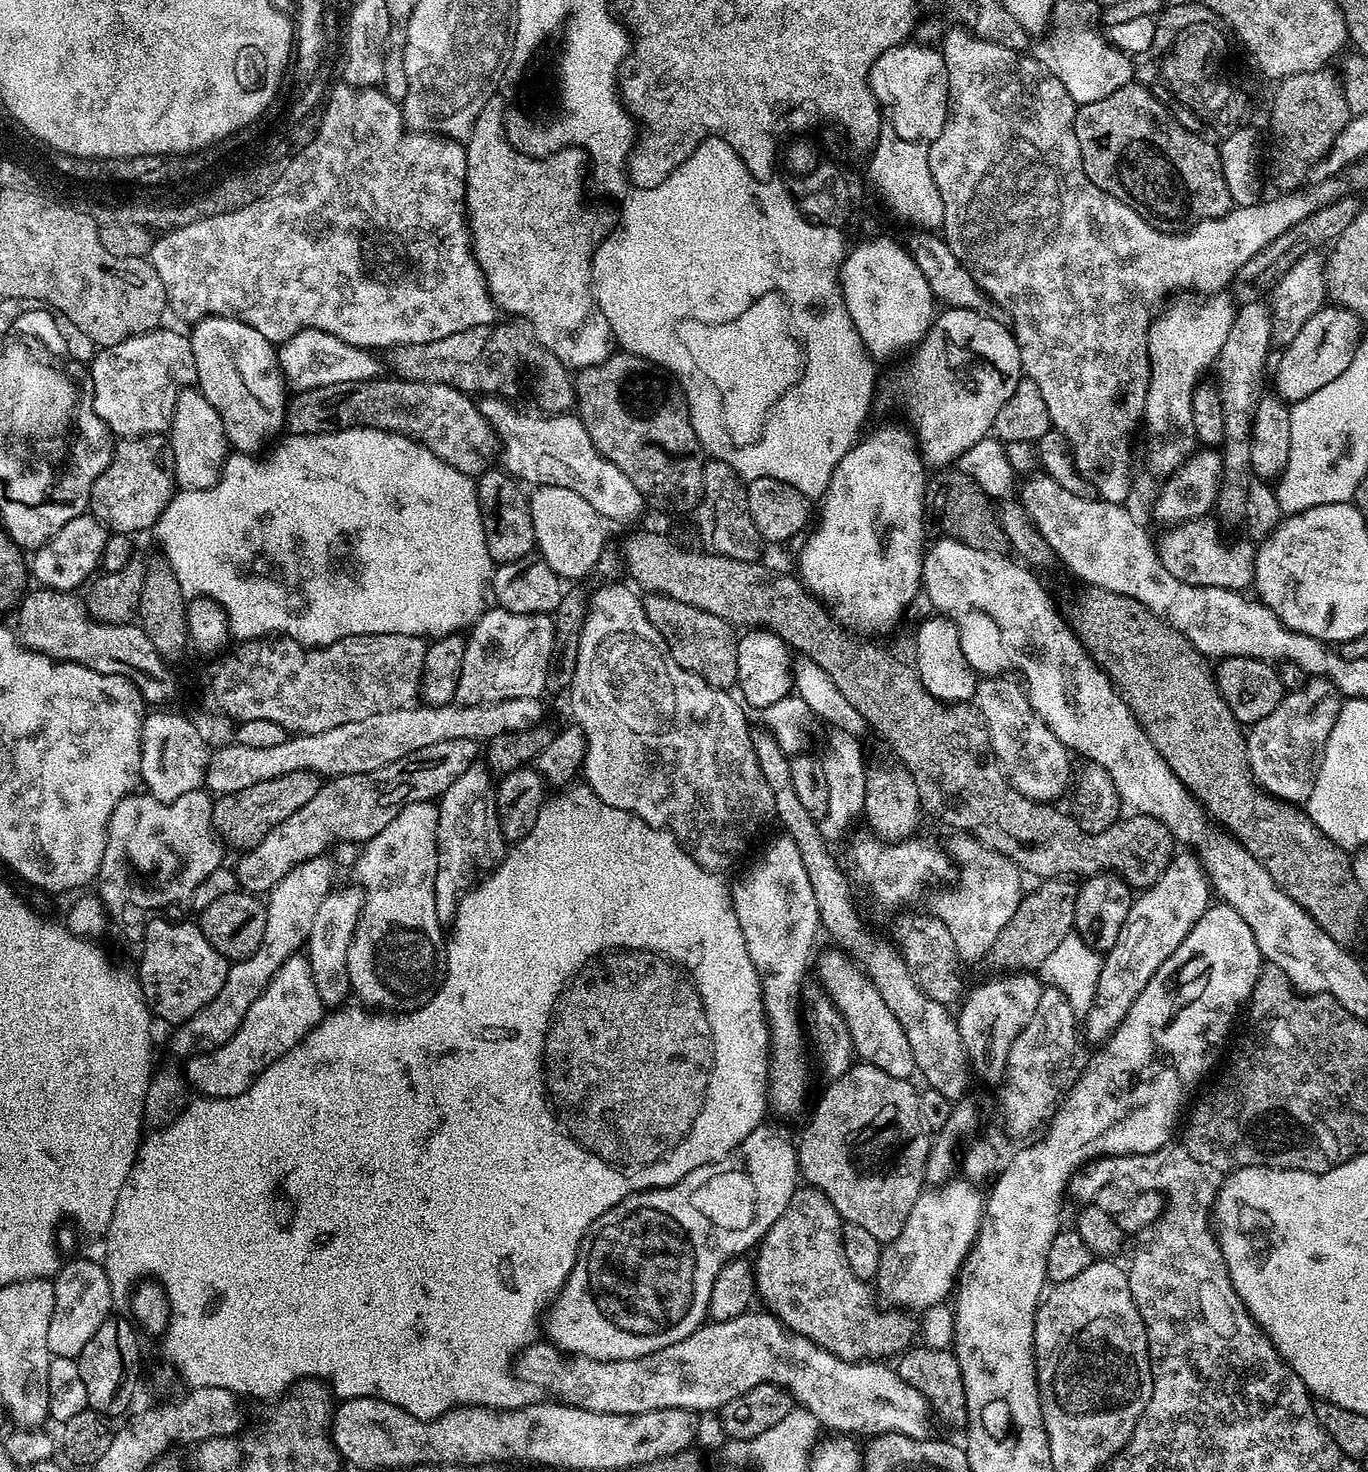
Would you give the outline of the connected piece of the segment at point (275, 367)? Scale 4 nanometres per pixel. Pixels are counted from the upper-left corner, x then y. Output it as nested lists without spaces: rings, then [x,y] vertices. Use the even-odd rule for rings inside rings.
[[[205,316],[195,321],[192,332],[189,333],[191,350],[193,352],[193,371],[200,372],[206,364],[207,371],[214,373],[217,369],[216,361],[227,358],[228,354],[236,360],[238,370],[244,372],[250,390],[262,400],[262,378],[278,378],[285,380],[280,370],[280,363],[277,360],[277,349],[267,340],[262,338],[262,334],[258,334],[258,330],[254,330],[254,326],[243,324],[241,320],[237,320],[234,316]]]

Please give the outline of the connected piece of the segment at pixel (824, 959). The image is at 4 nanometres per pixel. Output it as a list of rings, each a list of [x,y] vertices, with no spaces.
[[[832,946],[829,952],[821,956],[819,953],[814,972],[820,975],[819,985],[828,993],[828,999],[835,1004],[836,1011],[842,1014],[848,1026],[853,1053],[863,1063],[878,1066],[878,1070],[886,1070],[890,1078],[912,1080],[917,1075],[917,1068],[906,1032],[863,968],[847,952]]]

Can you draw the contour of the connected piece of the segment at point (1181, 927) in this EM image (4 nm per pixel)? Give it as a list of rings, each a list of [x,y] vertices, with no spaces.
[[[1180,850],[1173,856],[1170,866],[1162,878],[1158,878],[1156,885],[1141,891],[1139,896],[1133,899],[1114,946],[1101,961],[1094,1002],[1084,1014],[1086,1022],[1082,1024],[1083,1033],[1085,1030],[1087,1038],[1097,1044],[1104,1043],[1112,1036],[1158,967],[1181,945],[1182,938],[1190,934],[1198,918],[1202,918],[1214,892],[1200,856]]]

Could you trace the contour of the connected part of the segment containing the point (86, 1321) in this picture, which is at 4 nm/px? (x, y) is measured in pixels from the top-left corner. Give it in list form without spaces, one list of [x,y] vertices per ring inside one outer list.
[[[95,1263],[90,1270],[84,1268],[72,1272],[70,1278],[56,1280],[55,1285],[56,1298],[64,1298],[64,1304],[52,1312],[50,1330],[47,1332],[48,1350],[55,1357],[75,1359],[80,1356],[80,1346],[86,1342],[90,1332],[96,1333],[98,1326],[109,1317],[114,1288],[99,1263]]]

